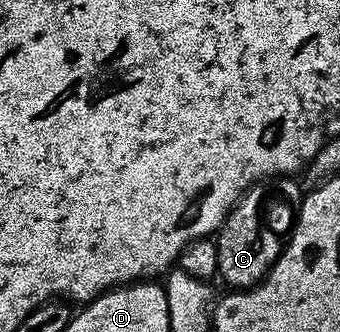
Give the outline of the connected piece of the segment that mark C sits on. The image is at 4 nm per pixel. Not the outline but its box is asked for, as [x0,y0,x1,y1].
[213,184,284,290]

